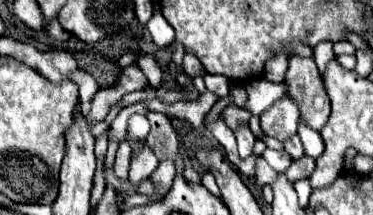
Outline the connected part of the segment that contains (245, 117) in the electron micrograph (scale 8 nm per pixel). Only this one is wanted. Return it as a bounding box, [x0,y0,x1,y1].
[223,105,251,129]

